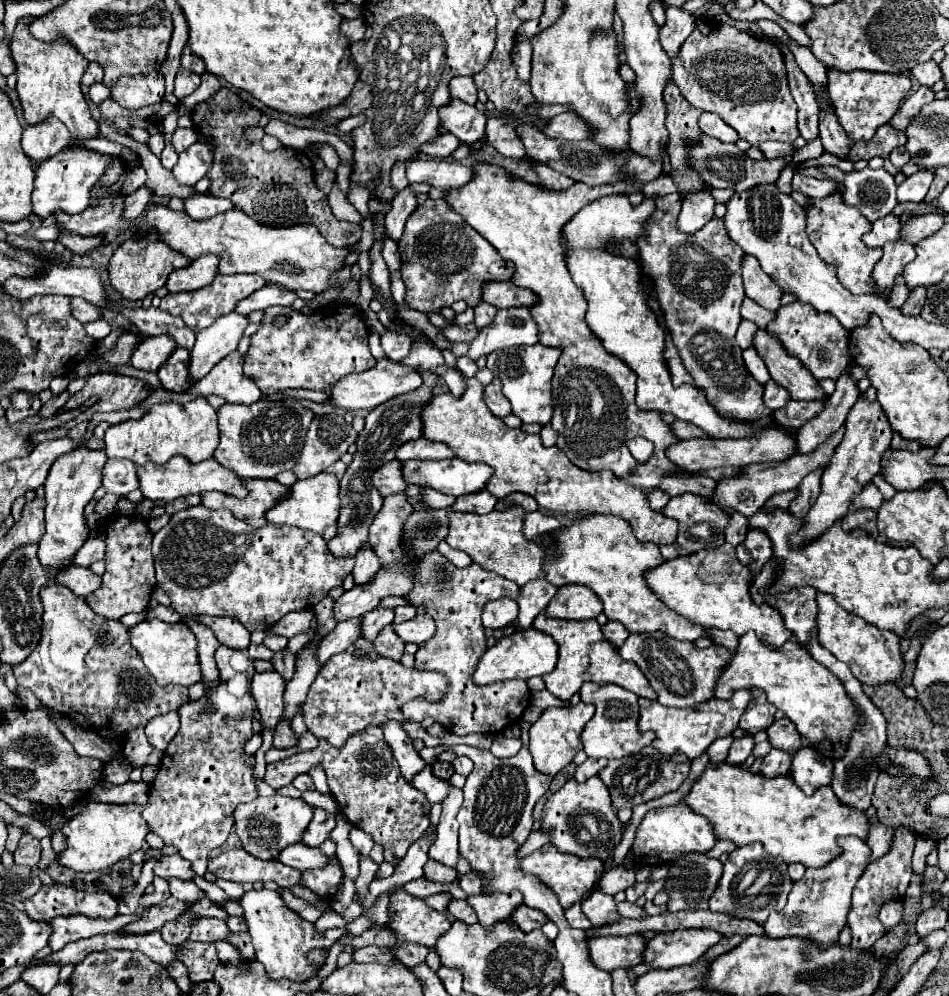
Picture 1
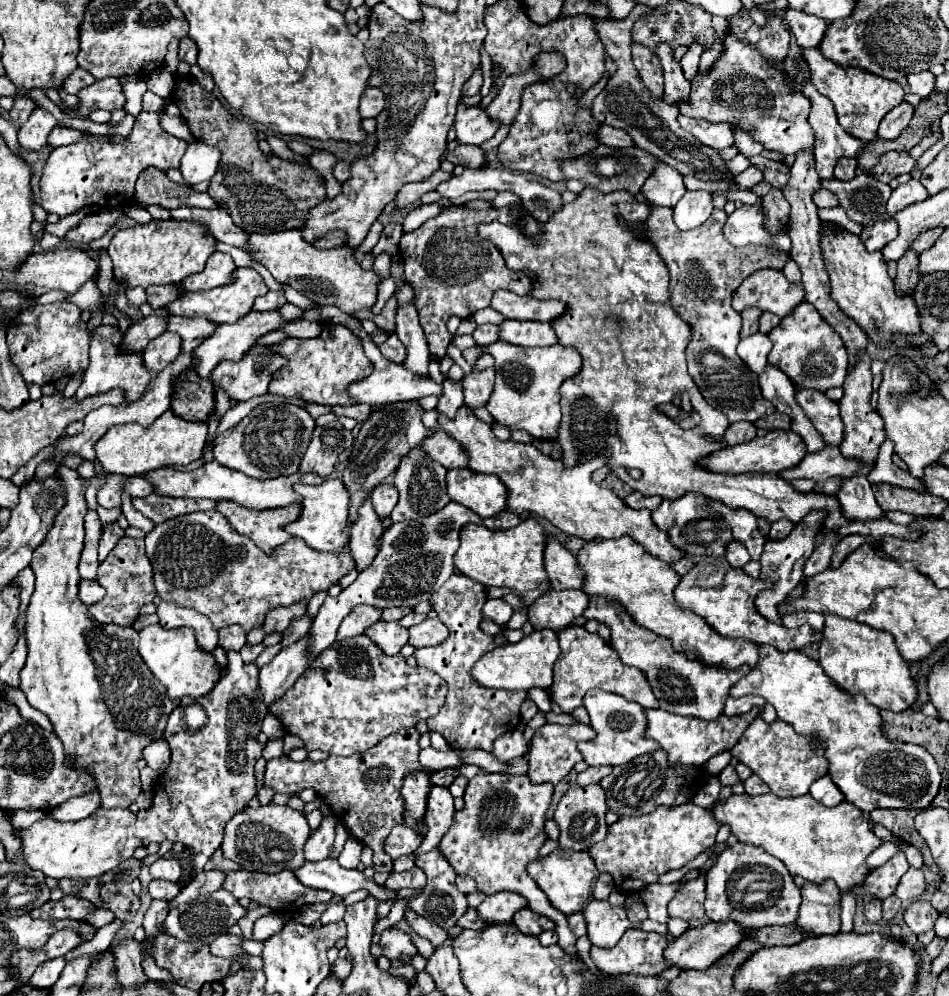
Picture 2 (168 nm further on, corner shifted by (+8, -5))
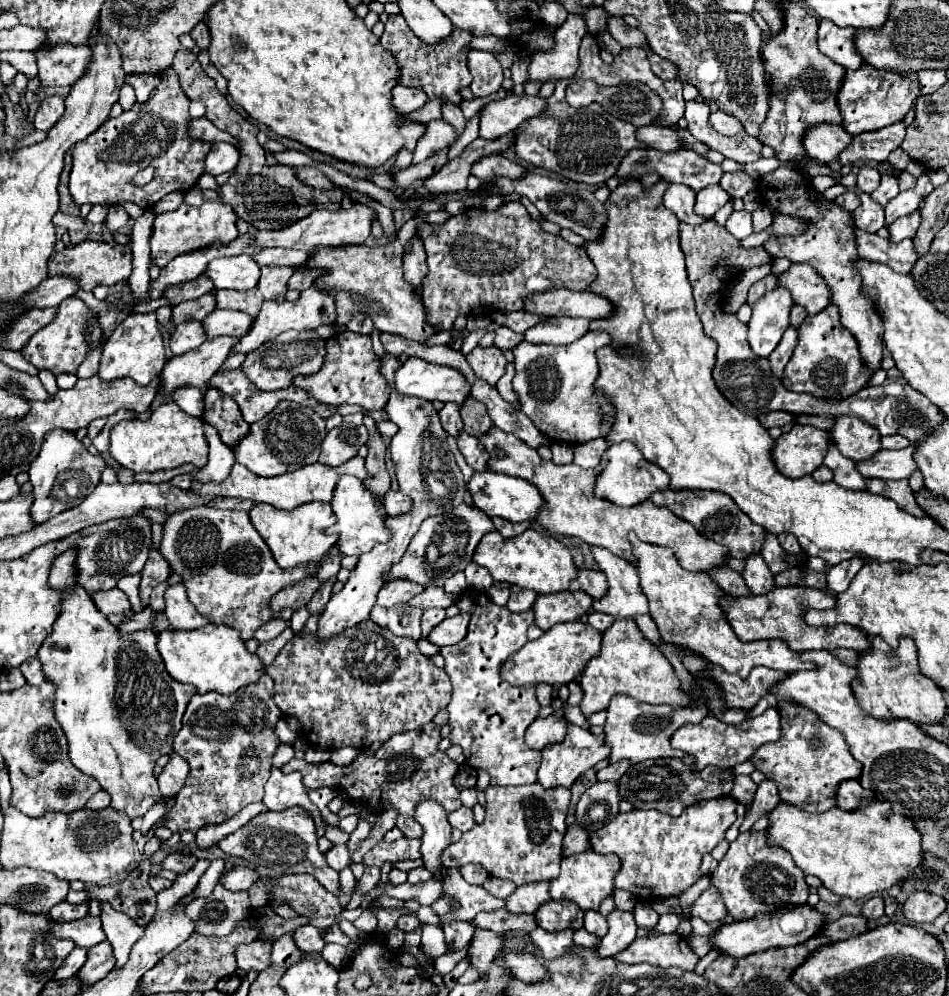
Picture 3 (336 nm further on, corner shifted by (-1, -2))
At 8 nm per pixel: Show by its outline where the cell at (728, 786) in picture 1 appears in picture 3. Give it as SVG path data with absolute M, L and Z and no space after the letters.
M863 799L861 805L853 811L845 811L839 807L831 807L829 811L823 813L811 813L803 807L789 805L787 801L779 801L773 811L765 815L769 819L767 827L767 843L769 845L779 845L785 851L791 853L793 861L805 875L815 875L821 879L821 883L841 895L841 897L851 897L853 901L859 901L871 893L887 891L891 885L895 885L901 879L907 879L909 875L921 877L921 835L915 831L913 823L899 815L891 813L889 801L867 801Z

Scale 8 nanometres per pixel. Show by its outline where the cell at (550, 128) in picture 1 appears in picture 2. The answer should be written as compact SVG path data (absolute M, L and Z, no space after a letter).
M602 126L598 136L600 136L600 142L606 146L614 146L614 148L634 146L634 140L632 140L632 136L628 136L628 132L612 128L612 126Z

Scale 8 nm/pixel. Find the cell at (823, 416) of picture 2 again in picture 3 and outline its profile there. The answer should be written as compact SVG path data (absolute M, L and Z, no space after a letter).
M851 415L835 417L835 425L831 431L833 431L831 439L835 441L837 449L851 461L869 459L881 447L877 429L865 425L865 421Z

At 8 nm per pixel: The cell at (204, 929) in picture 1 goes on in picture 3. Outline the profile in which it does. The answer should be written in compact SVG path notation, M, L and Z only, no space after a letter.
M255 939L251 943L241 943L235 949L235 957L237 957L237 965L241 971L261 971L267 969L269 963L269 953L271 953L271 943L263 941L263 939Z

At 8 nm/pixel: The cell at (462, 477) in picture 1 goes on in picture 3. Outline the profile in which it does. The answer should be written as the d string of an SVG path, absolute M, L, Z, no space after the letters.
M493 471L473 473L467 489L473 497L473 503L479 509L485 509L485 513L489 513L489 517L503 517L513 523L533 521L533 517L537 515L537 505L541 505L541 497L537 497L537 489L533 489L533 485L529 485L527 481L521 481L519 477L499 475Z

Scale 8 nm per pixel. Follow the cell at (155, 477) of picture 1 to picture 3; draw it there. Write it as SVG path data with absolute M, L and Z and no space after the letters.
M353 457L349 459L345 465L341 467L329 467L329 465L323 465L323 463L313 463L313 465L305 465L293 473L283 473L283 475L277 475L277 477L257 477L255 473L251 473L249 469L245 469L243 465L235 463L229 477L215 483L215 481L207 481L207 483L201 483L201 481L191 481L191 491L193 493L199 493L199 495L229 495L229 497L239 497L239 499L251 499L255 503L269 503L277 509L295 509L303 503L311 503L311 501L329 501L329 497L333 497L333 489L335 489L335 483L337 483L337 477L341 475L355 475L359 479L365 479L369 477L365 473L365 459L363 457Z

